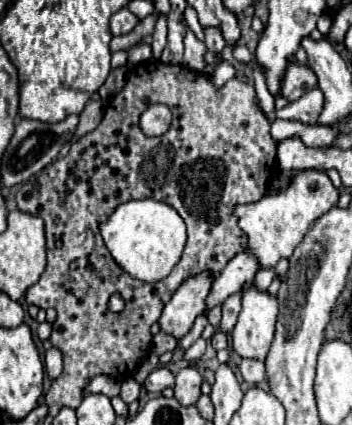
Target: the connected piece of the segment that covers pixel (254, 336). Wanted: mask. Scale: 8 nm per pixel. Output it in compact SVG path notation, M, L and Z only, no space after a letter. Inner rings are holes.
M255 286L243 296L243 310L231 332L233 348L239 356L255 360L267 358L275 334L277 312L277 298L267 292L257 292Z

